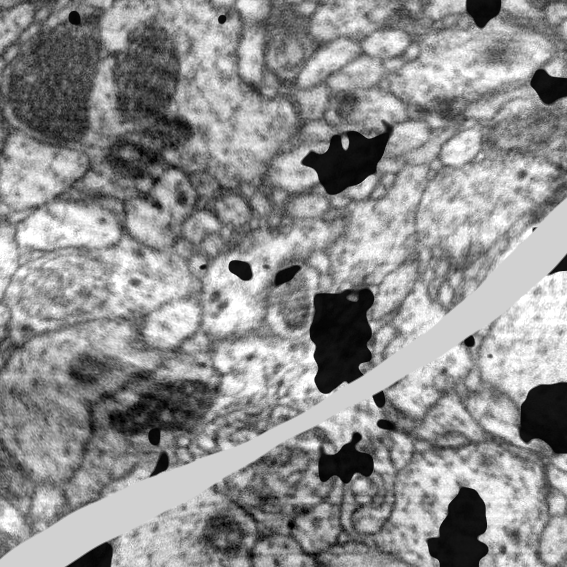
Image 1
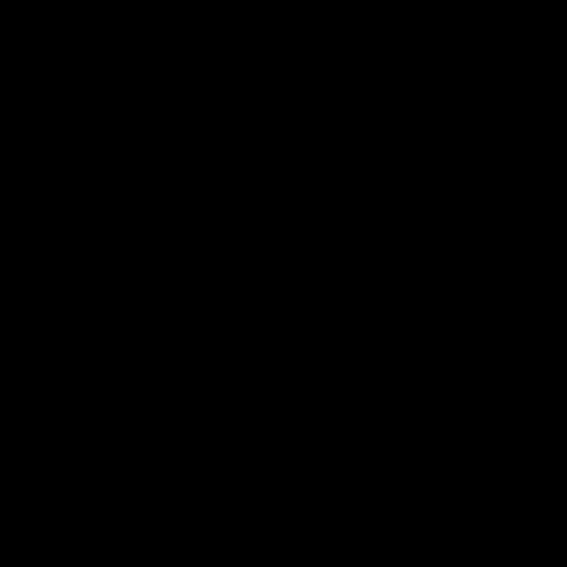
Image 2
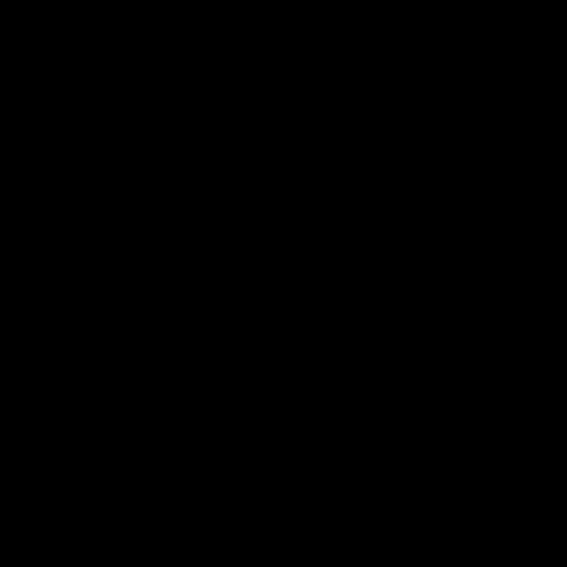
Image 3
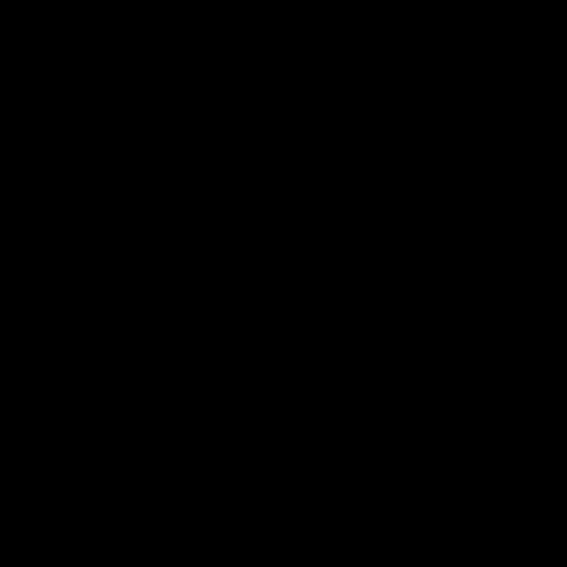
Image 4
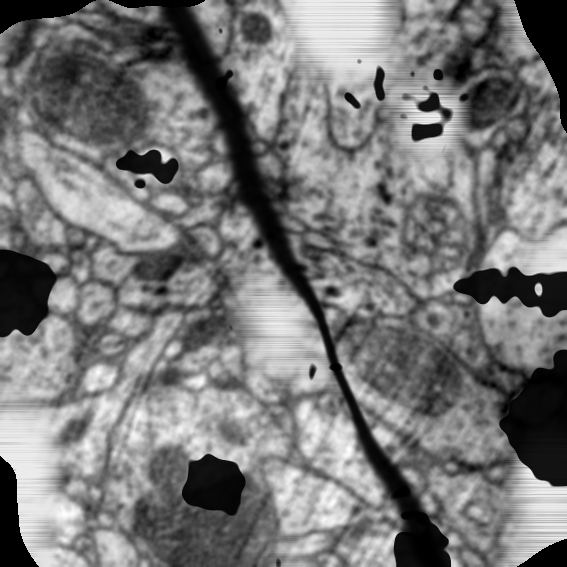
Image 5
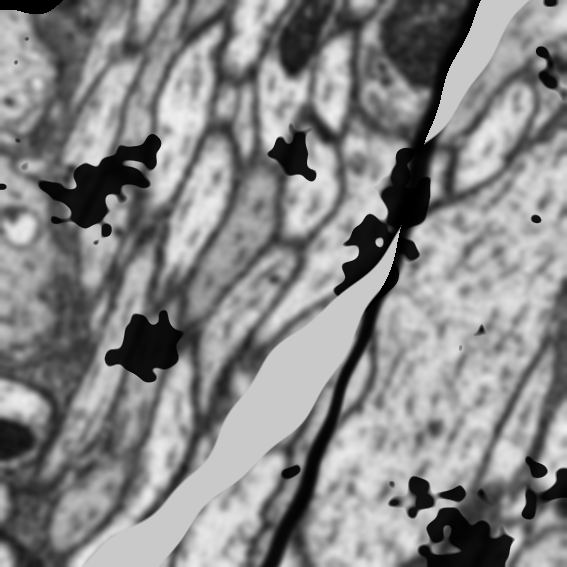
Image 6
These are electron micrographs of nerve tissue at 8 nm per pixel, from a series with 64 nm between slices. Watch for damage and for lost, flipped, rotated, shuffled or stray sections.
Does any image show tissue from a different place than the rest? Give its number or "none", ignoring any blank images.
6

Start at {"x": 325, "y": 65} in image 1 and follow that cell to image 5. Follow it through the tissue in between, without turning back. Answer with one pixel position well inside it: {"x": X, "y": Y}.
{"x": 58, "y": 292}

